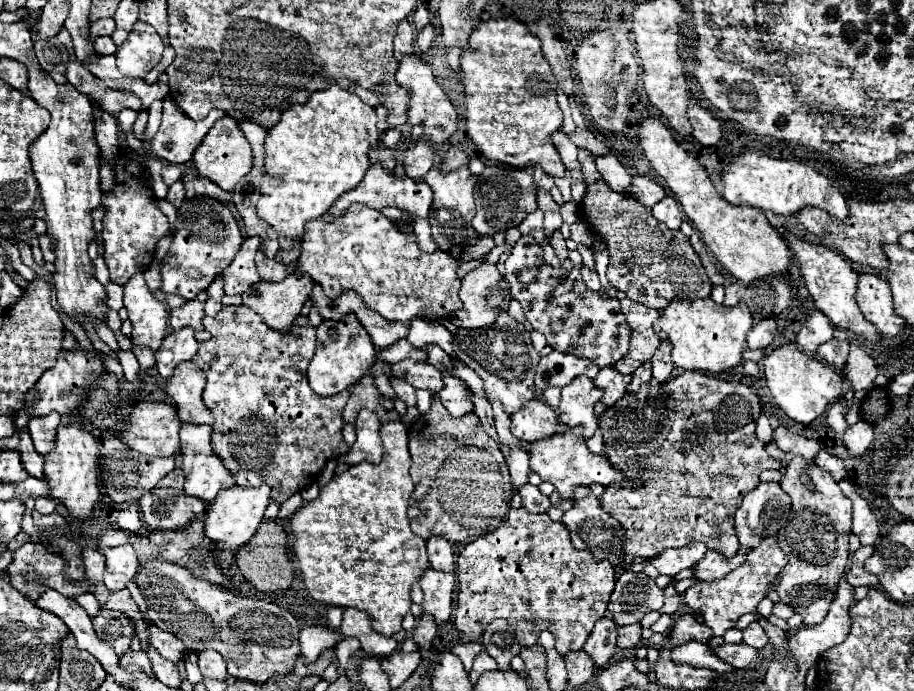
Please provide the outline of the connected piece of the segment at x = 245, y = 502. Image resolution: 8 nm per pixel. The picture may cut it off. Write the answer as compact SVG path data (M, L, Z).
M238 484L230 486L230 488L224 488L208 504L206 520L204 520L204 524L206 524L206 536L210 540L218 542L222 548L238 548L238 546L244 546L254 536L254 532L258 530L260 522L264 520L266 506L272 500L270 494L272 494L272 488L266 486L266 484L262 484L258 488L242 488Z

